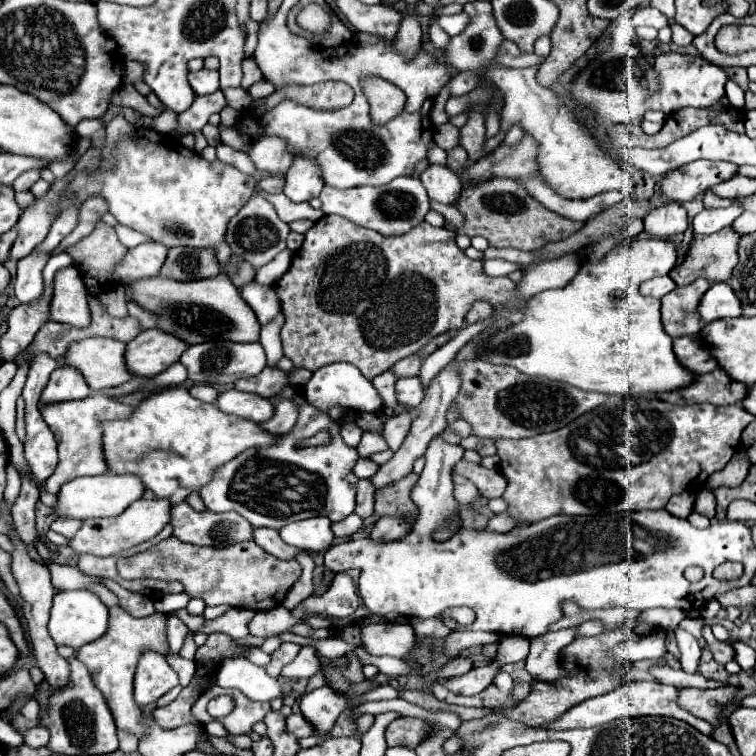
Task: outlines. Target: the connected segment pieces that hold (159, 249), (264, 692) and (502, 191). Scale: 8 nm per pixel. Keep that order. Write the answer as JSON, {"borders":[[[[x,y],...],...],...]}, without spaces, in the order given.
{"borders":[[[[152,241],[130,249],[124,261],[116,269],[118,281],[132,283],[138,279],[154,277],[160,271],[166,259],[166,253],[168,253],[168,247],[164,247],[162,243],[152,243]]],[[[224,659],[216,673],[216,683],[222,687],[236,687],[244,695],[252,695],[254,701],[272,701],[290,693],[286,683],[270,677],[262,667],[248,659]]],[[[490,179],[480,185],[472,185],[462,189],[456,207],[464,213],[466,223],[458,233],[468,237],[482,235],[490,241],[492,247],[514,247],[520,251],[542,249],[542,245],[560,241],[582,229],[580,221],[570,221],[566,217],[556,215],[538,203],[518,181],[514,179]]]]}

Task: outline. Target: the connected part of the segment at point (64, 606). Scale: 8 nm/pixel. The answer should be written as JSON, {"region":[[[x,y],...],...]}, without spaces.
{"region":[[[60,591],[54,595],[48,631],[56,645],[70,645],[80,649],[82,645],[100,639],[108,631],[108,607],[92,591]]]}

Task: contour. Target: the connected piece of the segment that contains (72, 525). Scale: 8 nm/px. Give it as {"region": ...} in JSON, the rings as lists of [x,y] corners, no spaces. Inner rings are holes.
{"region":[[[60,517],[52,523],[52,531],[64,535],[66,539],[74,537],[74,533],[78,531],[78,525],[82,525],[78,519],[70,519],[70,517]]]}

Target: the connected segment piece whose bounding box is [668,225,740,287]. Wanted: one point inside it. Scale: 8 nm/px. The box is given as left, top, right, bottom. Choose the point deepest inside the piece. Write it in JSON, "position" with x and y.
{"position":[713,256]}

